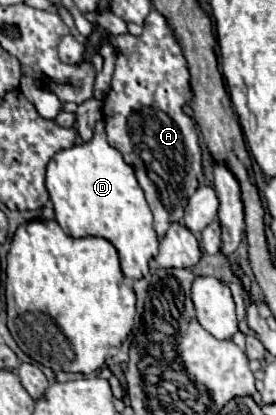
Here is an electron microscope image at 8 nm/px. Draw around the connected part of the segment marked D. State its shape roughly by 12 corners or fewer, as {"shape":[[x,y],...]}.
{"shape":[[94,138],[46,166],[56,222],[136,280],[158,254],[134,170]]}

